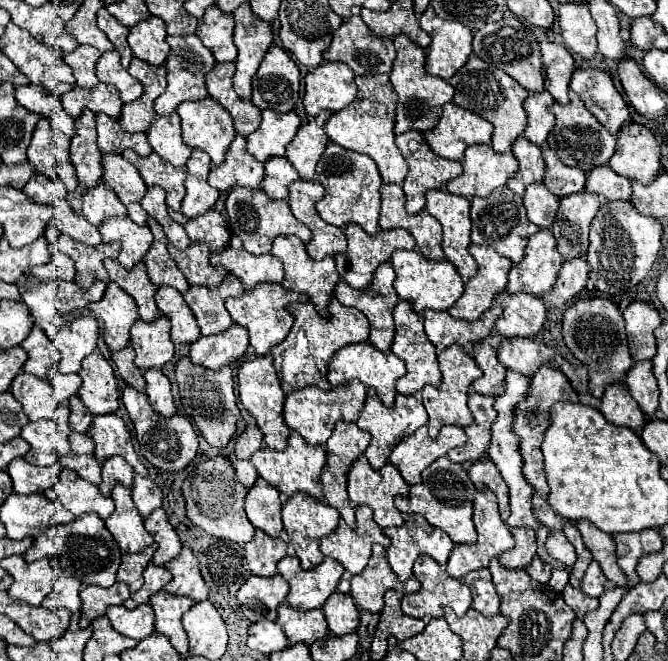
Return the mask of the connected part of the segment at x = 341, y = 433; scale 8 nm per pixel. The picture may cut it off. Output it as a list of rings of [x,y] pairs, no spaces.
[[[338,422],[338,426],[334,428],[334,434],[330,436],[330,440],[326,442],[326,456],[328,456],[328,462],[326,466],[322,468],[322,474],[320,474],[320,484],[322,484],[322,490],[324,490],[324,500],[336,508],[342,516],[342,520],[352,528],[356,526],[356,520],[354,520],[354,508],[348,500],[348,492],[346,492],[346,474],[352,466],[352,462],[364,452],[364,448],[368,446],[370,442],[370,434],[366,434],[364,430],[360,430],[356,426],[356,422]]]

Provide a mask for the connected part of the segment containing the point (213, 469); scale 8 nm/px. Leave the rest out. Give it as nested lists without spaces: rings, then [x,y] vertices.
[[[214,456],[202,462],[192,462],[186,472],[188,474],[182,482],[182,496],[186,502],[188,518],[216,538],[232,540],[240,546],[250,542],[250,538],[254,536],[254,526],[244,514],[246,488],[242,486],[242,482],[236,480],[232,462],[224,456]]]

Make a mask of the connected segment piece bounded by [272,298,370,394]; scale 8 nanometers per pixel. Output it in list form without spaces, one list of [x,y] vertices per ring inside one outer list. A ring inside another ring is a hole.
[[[332,298],[330,302],[330,318],[320,318],[320,314],[314,310],[310,302],[294,302],[294,306],[288,306],[286,310],[290,310],[290,314],[294,316],[292,330],[280,344],[272,348],[274,368],[278,372],[278,380],[284,394],[290,394],[302,386],[318,386],[322,390],[328,390],[328,362],[342,346],[368,340],[370,326],[366,316],[356,308],[342,306],[336,298]]]

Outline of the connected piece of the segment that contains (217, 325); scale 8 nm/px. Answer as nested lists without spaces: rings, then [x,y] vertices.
[[[190,286],[182,296],[194,312],[204,336],[218,334],[232,326],[232,318],[224,310],[224,298],[216,290],[206,286]]]

